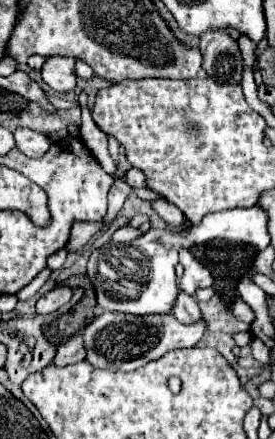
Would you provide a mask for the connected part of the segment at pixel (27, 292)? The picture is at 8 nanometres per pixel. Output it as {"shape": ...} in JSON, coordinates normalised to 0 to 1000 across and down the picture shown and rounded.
{"shape":[[[142,622],[105,649],[91,649],[91,654],[62,667],[62,681],[113,681],[113,677],[149,658],[149,649],[156,649],[164,640],[171,640],[171,636],[149,636],[149,622]]]}

